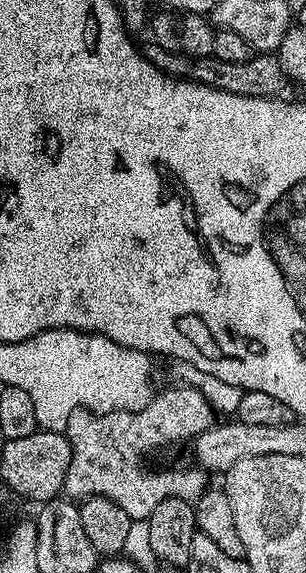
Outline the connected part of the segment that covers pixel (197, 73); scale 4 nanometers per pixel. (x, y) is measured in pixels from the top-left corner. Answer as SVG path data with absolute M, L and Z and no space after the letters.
M153 41L142 46L141 54L149 62L157 65L167 75L174 75L175 78L189 78L192 82L207 84L213 88L220 88L225 92L237 93L241 96L265 96L274 98L287 86L286 76L279 63L278 56L271 53L257 53L245 62L223 62L214 56L198 56L193 58L190 55L181 54L161 48Z

